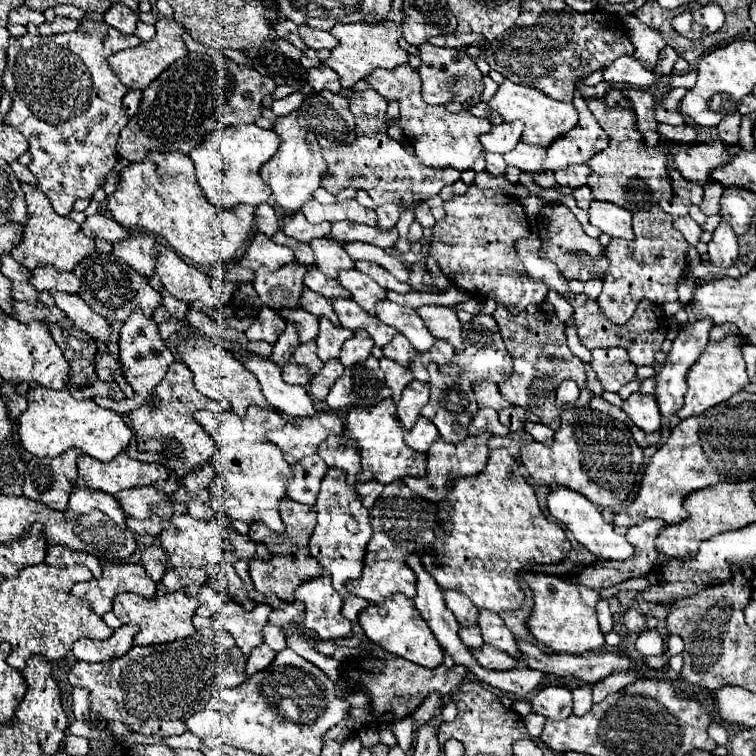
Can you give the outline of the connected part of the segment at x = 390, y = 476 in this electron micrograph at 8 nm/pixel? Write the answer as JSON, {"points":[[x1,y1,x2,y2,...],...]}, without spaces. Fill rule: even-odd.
{"points":[[384,399,374,407,358,407,352,405,348,415,346,415,346,429,344,437,358,441,358,449,362,455,362,471,358,475,358,481,370,481,376,479,384,485,402,479,406,475,422,477,426,473,426,455,414,449,408,449,404,443,404,433,406,429,400,425,396,417,396,405,392,399]]}

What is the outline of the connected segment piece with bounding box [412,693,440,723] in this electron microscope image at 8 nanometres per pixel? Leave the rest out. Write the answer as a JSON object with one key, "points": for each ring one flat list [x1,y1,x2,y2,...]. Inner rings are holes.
{"points":[[432,693,432,697,426,697,426,701,420,705,420,709,416,709,416,713,414,713,412,717,414,717,418,723,430,721,432,715,434,715,434,709,436,709,436,705,438,705,438,701,440,701,440,695,438,695,438,693]]}

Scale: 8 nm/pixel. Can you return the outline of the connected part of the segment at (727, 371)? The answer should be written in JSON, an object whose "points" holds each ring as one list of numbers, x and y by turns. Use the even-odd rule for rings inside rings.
{"points":[[728,335,722,341,708,341,704,353,690,367,690,371,686,375,688,393,684,397,684,405,676,411,676,415,680,419,700,415,706,409,728,401,734,393,742,391,744,385,750,383,748,373,746,373,746,365,744,365,744,359,742,359,742,343,744,343,744,339,740,335]]}

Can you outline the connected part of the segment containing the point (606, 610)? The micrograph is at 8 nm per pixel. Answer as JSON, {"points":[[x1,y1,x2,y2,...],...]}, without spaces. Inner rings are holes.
{"points":[[606,599,598,601,598,605,596,605,596,617,598,617,598,623,600,623,600,631,602,633,610,633,614,621,612,621,612,613,610,613,610,607,608,607]]}

